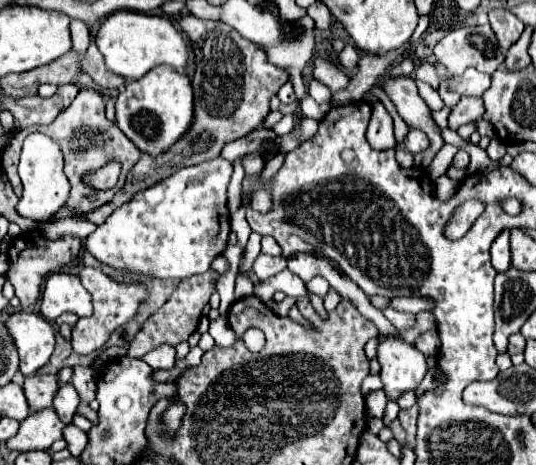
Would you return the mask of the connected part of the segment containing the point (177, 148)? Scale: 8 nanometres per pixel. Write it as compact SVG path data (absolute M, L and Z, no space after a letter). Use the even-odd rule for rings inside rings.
M181 16L179 26L189 36L195 54L195 76L191 80L195 96L195 114L191 128L165 154L159 156L143 154L141 160L127 174L127 184L123 186L123 192L117 192L111 202L81 216L93 224L103 224L103 220L115 208L131 200L133 194L175 174L183 166L193 166L217 158L227 142L243 138L251 130L261 128L263 120L269 114L271 96L275 96L277 90L289 80L285 68L271 64L263 48L243 38L229 24L203 20L197 16Z

